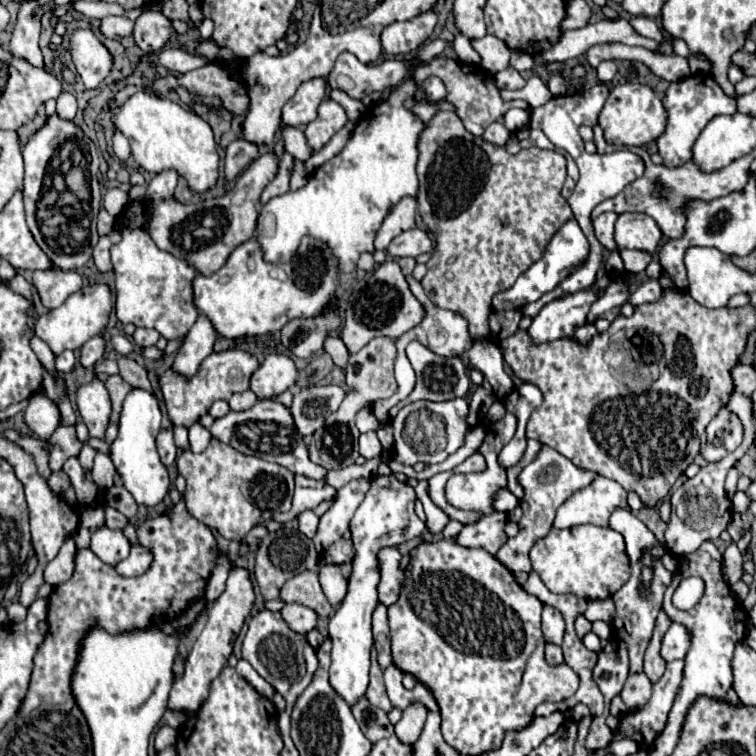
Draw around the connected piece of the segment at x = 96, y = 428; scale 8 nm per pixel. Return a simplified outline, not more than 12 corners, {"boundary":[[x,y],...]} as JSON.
{"boundary":[[94,378],[78,388],[78,412],[92,438],[104,438],[110,398]]}

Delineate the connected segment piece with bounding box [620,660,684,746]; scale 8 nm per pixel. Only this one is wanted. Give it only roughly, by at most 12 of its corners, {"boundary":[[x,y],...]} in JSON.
{"boundary":[[672,660],[648,704],[620,728],[648,746],[666,726],[682,688],[684,660]]}

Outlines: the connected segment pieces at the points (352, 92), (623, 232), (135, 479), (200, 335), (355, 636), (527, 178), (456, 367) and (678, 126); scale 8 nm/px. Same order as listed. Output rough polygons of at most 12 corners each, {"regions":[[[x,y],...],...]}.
{"regions":[[[342,52],[328,76],[350,98],[398,86],[418,58],[362,64]],[[620,214],[618,248],[654,254],[662,232],[644,214]],[[156,396],[124,400],[110,458],[138,504],[160,504],[170,474],[156,444]],[[206,314],[186,334],[172,368],[196,374],[212,354],[216,330]],[[372,478],[350,532],[348,592],[330,618],[330,684],[366,694],[380,550],[420,536],[414,488]],[[436,112],[418,212],[428,298],[488,338],[492,296],[572,210],[554,150]],[[420,342],[406,348],[416,372],[410,402],[468,396],[470,378],[460,358],[442,358]],[[710,74],[672,82],[668,126],[656,140],[668,168],[692,158],[718,114],[736,112]]]}

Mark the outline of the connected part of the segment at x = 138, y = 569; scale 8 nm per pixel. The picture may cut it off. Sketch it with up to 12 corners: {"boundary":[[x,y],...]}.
{"boundary":[[132,546],[116,566],[120,576],[140,576],[152,566],[150,548]]}

